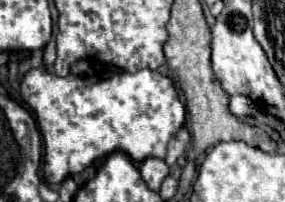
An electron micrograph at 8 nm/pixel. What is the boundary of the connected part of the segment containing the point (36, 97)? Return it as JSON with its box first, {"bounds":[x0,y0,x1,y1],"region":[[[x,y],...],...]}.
{"bounds":[20,68,186,184],"region":[[[32,68],[20,82],[20,92],[24,102],[34,110],[38,126],[44,138],[44,180],[48,184],[60,184],[68,174],[78,174],[92,162],[112,154],[124,152],[132,160],[142,162],[148,156],[164,158],[166,144],[176,130],[184,128],[186,108],[178,98],[172,80],[164,74],[152,70],[130,72],[108,72],[102,76],[56,76],[46,68]]]}

